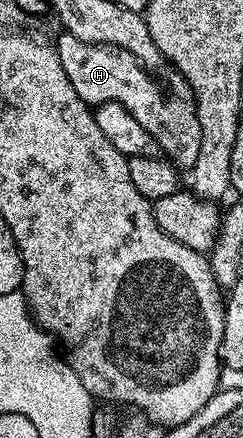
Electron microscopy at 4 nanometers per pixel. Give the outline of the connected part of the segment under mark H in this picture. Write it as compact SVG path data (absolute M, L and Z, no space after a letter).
M67 32L61 35L60 42L55 43L56 55L62 60L62 68L66 68L66 76L70 76L70 84L74 84L74 92L78 92L78 96L93 108L104 102L122 104L130 116L134 116L134 120L158 140L161 151L177 167L192 167L202 148L202 124L198 124L196 95L187 82L179 76L173 77L168 94L164 94L163 88L130 51L119 50L117 46L90 44Z

